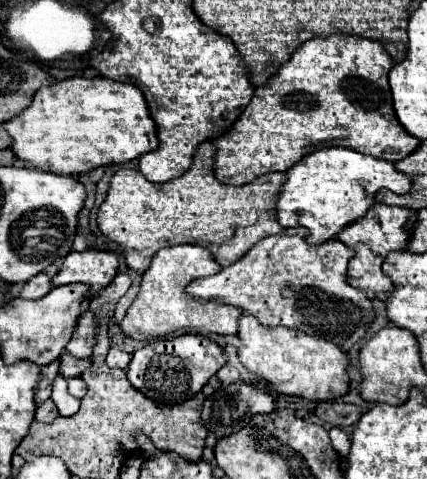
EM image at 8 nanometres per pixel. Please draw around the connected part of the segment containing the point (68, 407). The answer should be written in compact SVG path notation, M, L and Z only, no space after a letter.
M58 373L54 383L52 383L52 399L58 407L58 413L68 417L68 415L74 415L78 409L80 409L80 399L72 397L68 391L66 391L66 379Z

